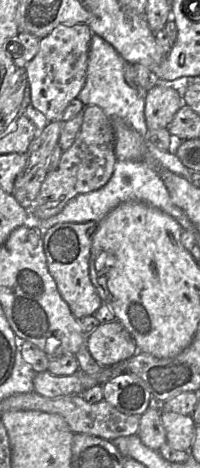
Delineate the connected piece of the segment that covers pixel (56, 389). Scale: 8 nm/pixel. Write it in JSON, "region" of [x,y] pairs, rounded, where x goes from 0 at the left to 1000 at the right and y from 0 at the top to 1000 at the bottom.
{"region":[[[240,791],[175,799],[170,838],[230,850],[290,850],[335,844],[410,844],[420,829],[390,801],[275,803]]]}

